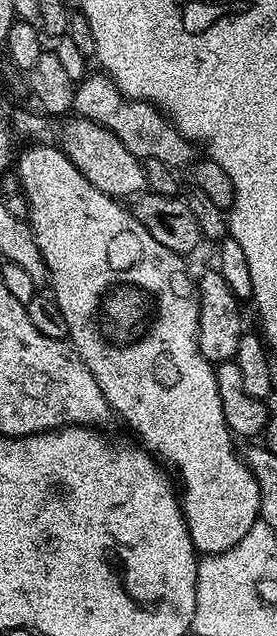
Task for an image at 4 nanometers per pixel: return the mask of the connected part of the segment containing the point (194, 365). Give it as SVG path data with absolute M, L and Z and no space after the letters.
M26 146L28 147L24 148L19 155L17 152L16 155L18 186L21 194L25 195L28 201L28 209L30 210L28 222L32 233L36 237L40 253L48 265L48 273L50 274L49 290L52 292L52 297L56 301L60 313L64 313L64 321L68 321L68 329L70 330L68 342L70 346L82 358L84 365L88 365L92 377L96 377L96 385L100 385L111 412L115 416L119 415L138 434L137 442L145 447L151 455L161 460L176 476L177 482L180 484L182 515L186 518L186 528L192 537L194 550L202 555L219 555L222 551L232 549L232 545L236 545L236 541L240 541L240 537L244 537L244 533L248 533L248 529L252 529L252 525L259 522L260 489L256 477L250 472L249 465L246 464L245 458L239 452L238 455L234 452L236 439L230 426L224 421L224 409L220 409L220 393L216 389L215 364L207 361L204 353L200 353L198 348L196 283L192 275L190 279L185 265L182 264L185 263L183 256L164 245L160 245L160 241L156 241L156 237L152 237L152 233L148 233L148 229L144 229L144 225L140 225L140 221L133 213L127 208L126 211L122 208L125 206L119 200L100 193L100 189L96 189L92 185L92 181L88 181L88 177L84 177L84 173L80 173L80 169L76 169L76 165L72 165L69 157L57 146Z

